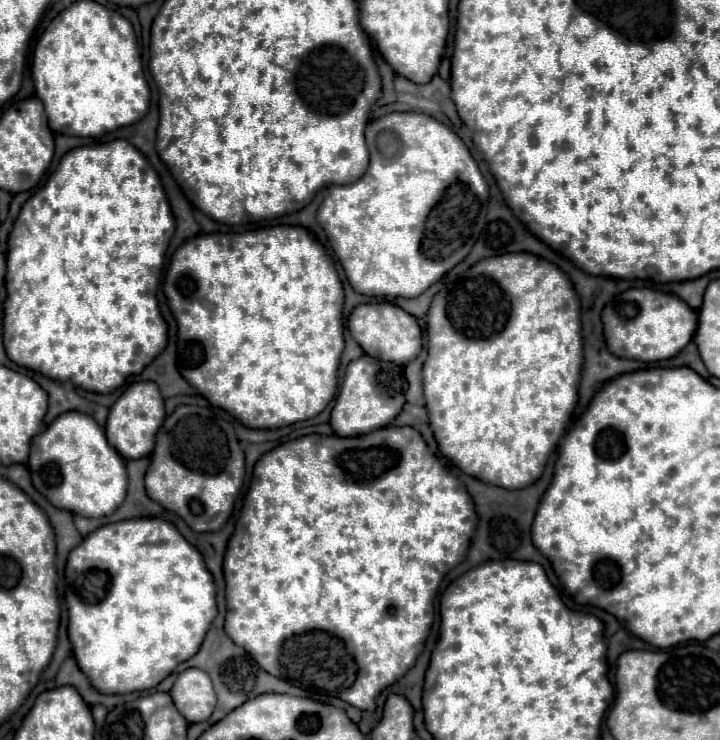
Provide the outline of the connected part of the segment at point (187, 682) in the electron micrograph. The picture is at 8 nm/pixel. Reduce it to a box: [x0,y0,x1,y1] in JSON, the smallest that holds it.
[169,668,215,724]

